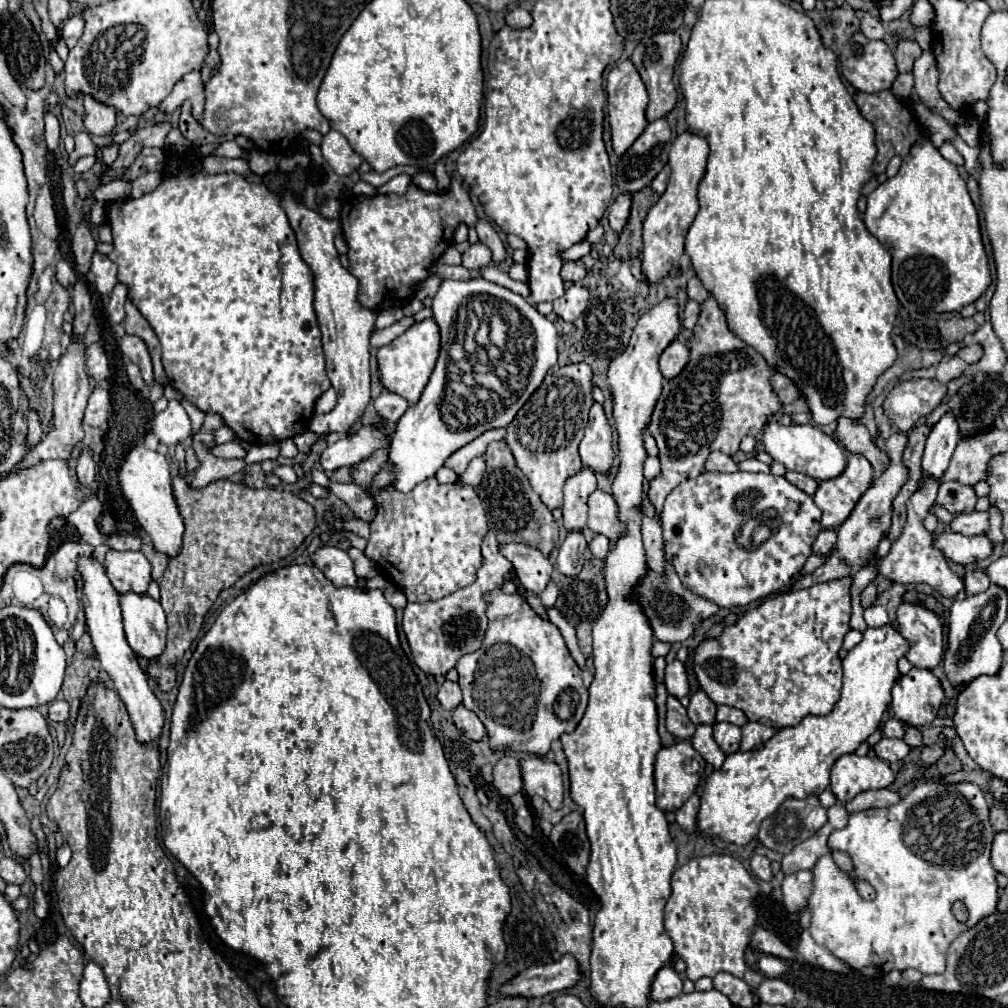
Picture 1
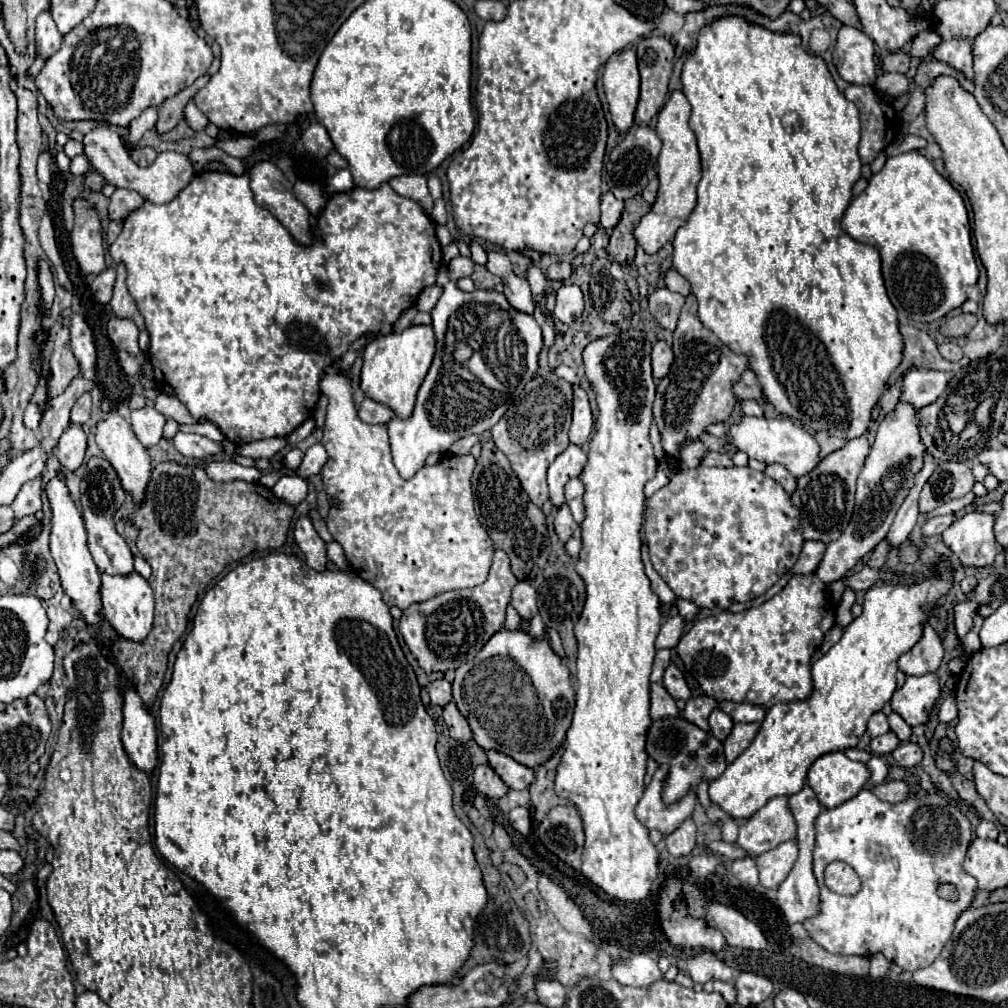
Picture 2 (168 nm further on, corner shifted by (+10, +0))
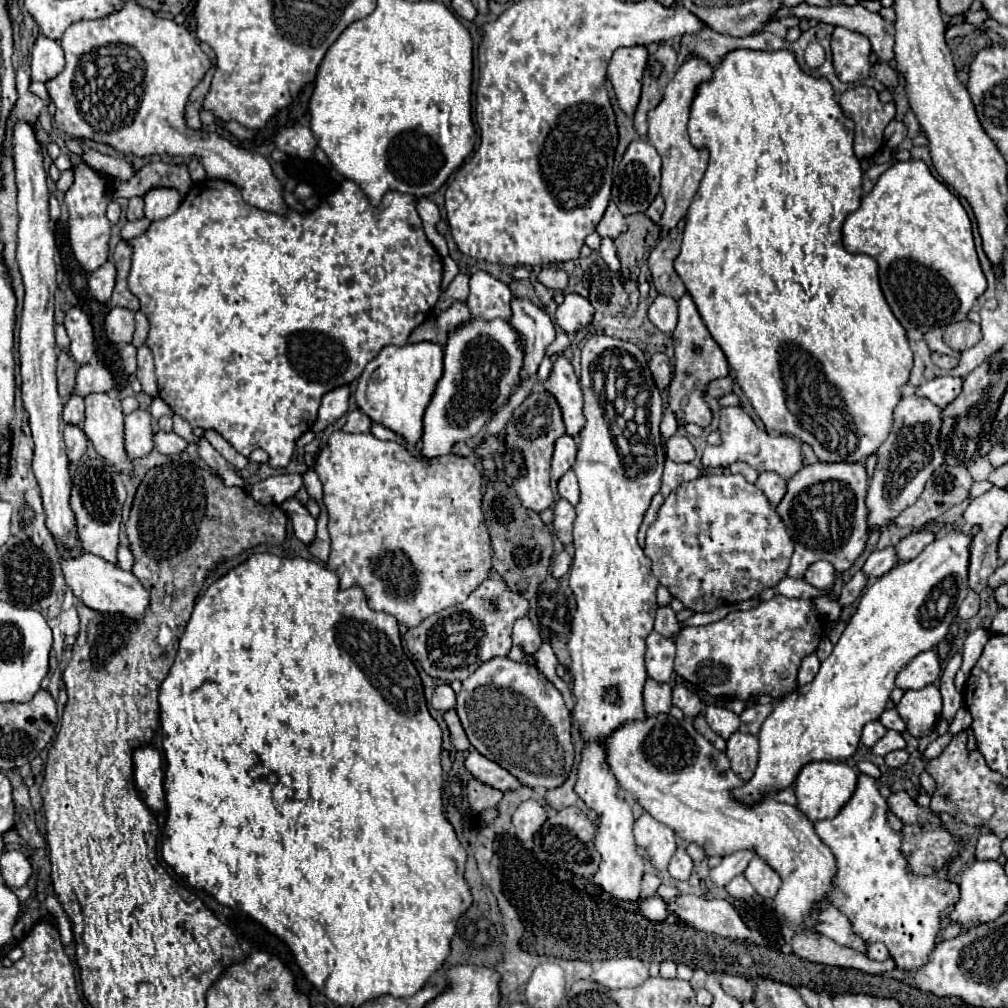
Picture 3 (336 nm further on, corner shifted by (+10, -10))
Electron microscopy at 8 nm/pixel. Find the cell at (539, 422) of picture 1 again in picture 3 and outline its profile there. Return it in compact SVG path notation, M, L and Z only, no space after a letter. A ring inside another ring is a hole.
M535 390L533 394L529 394L523 400L523 404L513 412L511 420L505 426L505 444L509 448L523 450L525 468L527 468L527 472L523 476L519 476L517 470L511 466L511 462L505 460L505 472L513 480L513 488L519 496L521 504L537 514L553 504L553 490L549 486L549 468L551 468L553 444L561 434L565 434L561 410L557 406L557 400L547 390Z

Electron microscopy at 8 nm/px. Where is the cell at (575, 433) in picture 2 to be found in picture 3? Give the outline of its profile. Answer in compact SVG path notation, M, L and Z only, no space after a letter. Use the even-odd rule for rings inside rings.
M559 354L557 360L553 362L551 374L545 380L545 390L555 396L561 412L563 412L563 422L567 428L567 434L577 436L579 430L585 424L583 418L583 394L579 386L579 378L573 372L571 362Z

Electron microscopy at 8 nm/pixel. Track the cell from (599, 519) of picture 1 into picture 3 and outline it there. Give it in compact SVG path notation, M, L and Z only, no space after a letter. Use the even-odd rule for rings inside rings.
M567 470L561 476L561 480L557 484L557 490L559 490L559 496L569 500L573 506L579 502L579 486L577 486L577 478L575 478L573 470Z

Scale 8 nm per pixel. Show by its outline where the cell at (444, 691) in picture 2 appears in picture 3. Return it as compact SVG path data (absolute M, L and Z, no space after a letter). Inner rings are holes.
M439 684L439 686L435 688L433 698L431 698L431 704L433 704L435 710L447 712L447 710L455 708L455 702L457 702L457 700L455 700L455 692L453 692L453 688L451 688L449 684Z

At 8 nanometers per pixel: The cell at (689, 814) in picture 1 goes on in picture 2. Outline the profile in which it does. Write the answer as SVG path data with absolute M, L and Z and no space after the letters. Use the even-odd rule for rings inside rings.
M687 818L675 832L671 832L665 842L667 842L667 850L671 856L683 858L689 856L691 850L695 848L695 822L691 818Z

